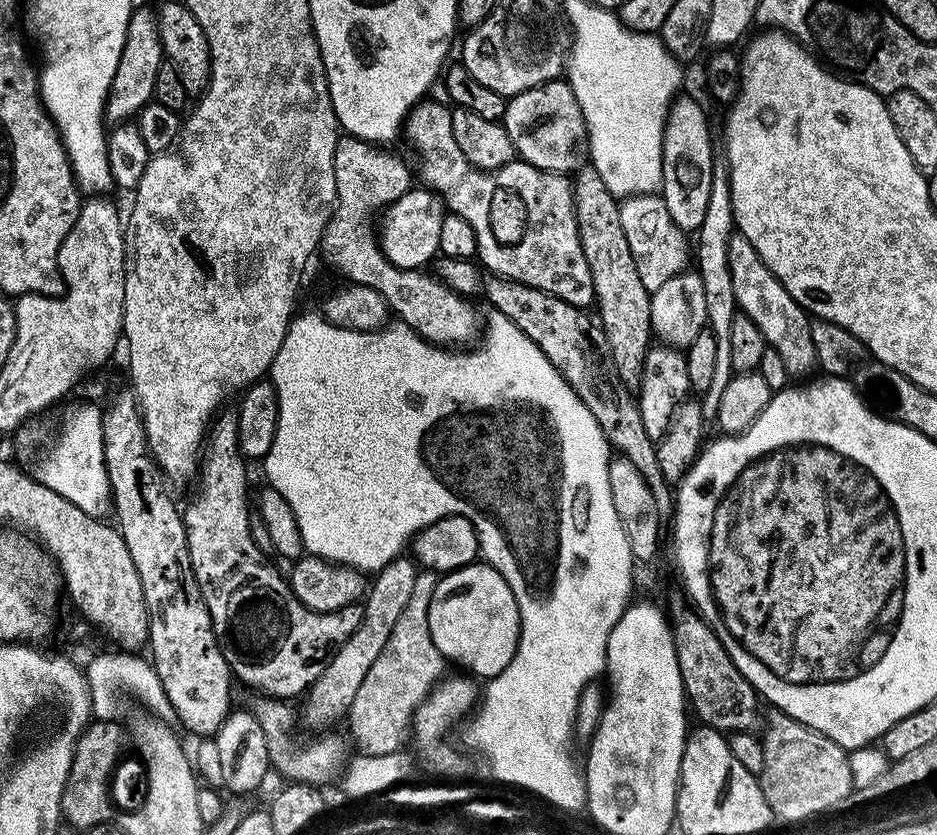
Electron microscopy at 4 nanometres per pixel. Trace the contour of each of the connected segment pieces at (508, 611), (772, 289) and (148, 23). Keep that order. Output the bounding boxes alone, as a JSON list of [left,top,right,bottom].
[[428,562,519,678],[728,234,817,377],[105,11,163,124]]

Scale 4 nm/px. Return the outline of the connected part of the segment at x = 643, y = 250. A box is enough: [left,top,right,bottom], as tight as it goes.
[619,195,690,294]

